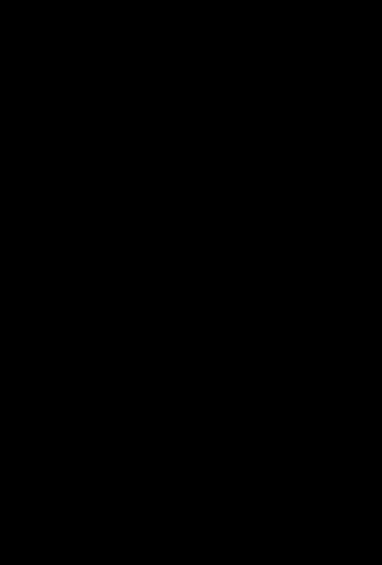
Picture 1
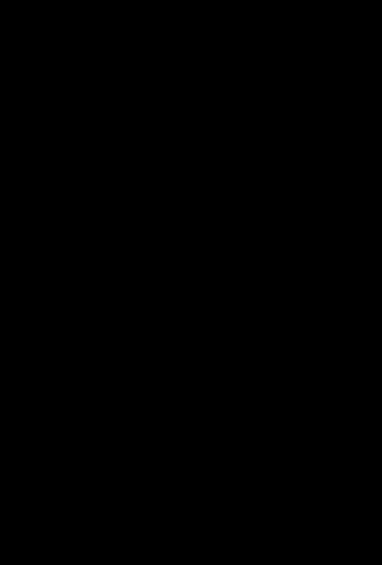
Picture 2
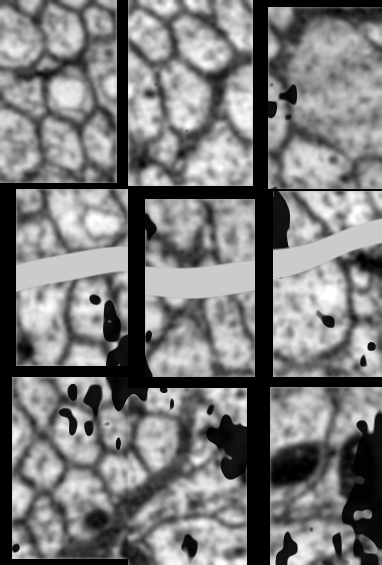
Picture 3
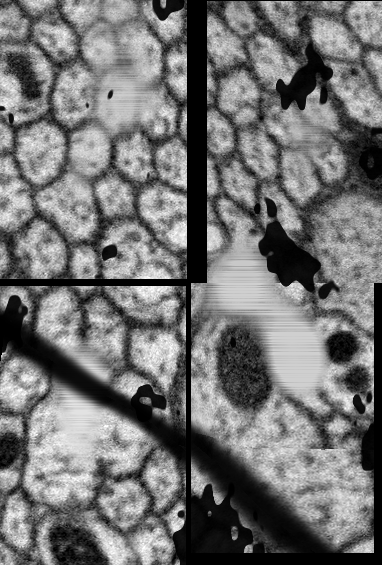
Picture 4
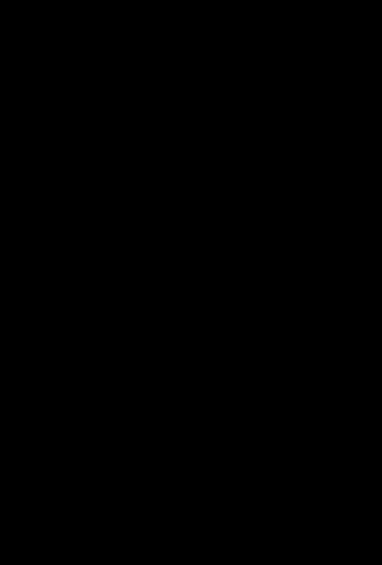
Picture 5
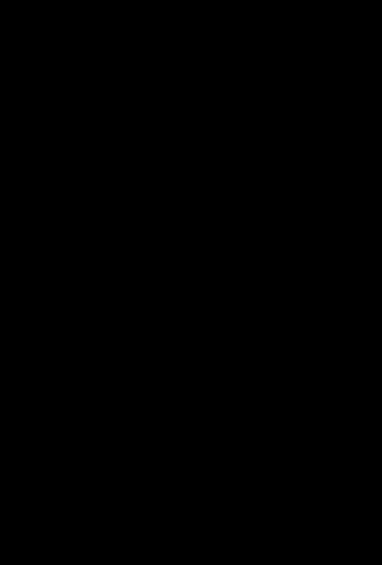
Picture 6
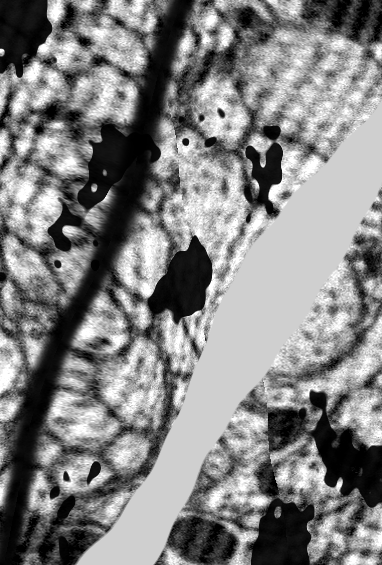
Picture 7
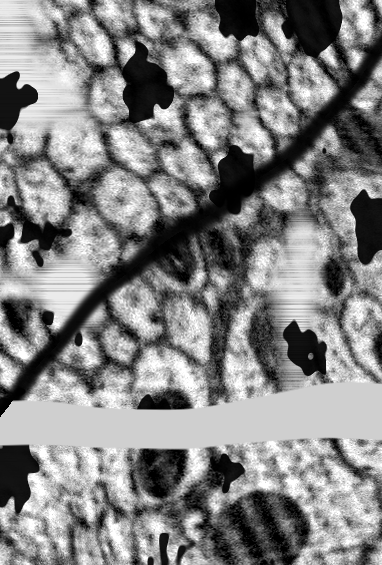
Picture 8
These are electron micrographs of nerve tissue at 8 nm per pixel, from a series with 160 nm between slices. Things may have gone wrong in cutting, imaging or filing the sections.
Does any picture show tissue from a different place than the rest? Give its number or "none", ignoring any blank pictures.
none

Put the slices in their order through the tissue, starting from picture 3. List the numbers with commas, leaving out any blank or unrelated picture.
3, 7, 4, 8

